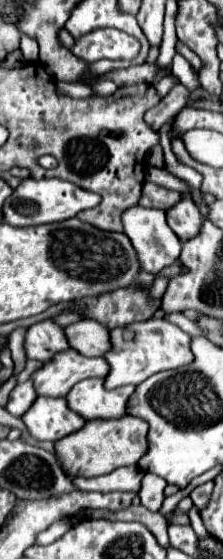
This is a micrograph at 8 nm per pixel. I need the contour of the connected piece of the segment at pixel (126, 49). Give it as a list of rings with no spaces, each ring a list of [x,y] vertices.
[[[95,29],[75,39],[69,51],[85,63],[95,63],[99,59],[135,59],[139,43],[119,29]]]

